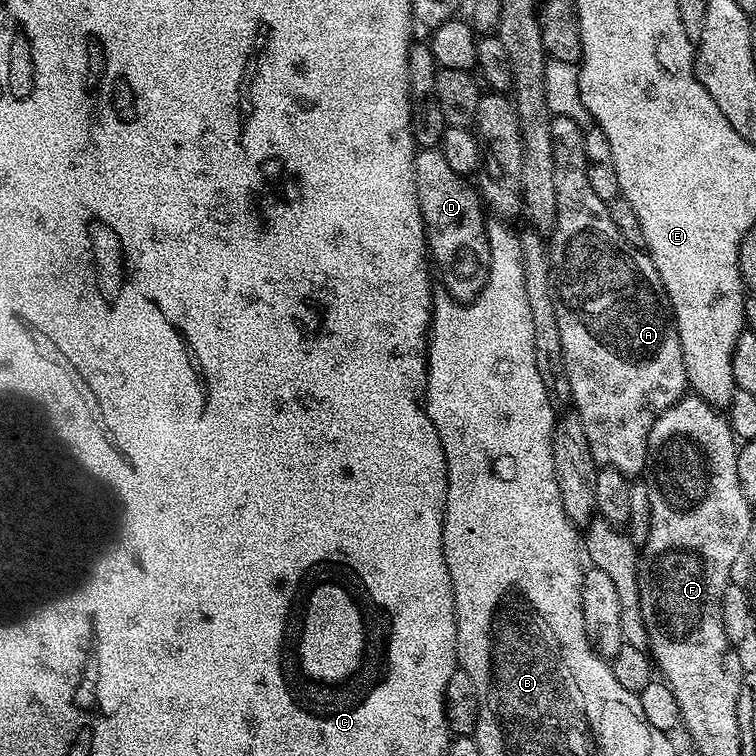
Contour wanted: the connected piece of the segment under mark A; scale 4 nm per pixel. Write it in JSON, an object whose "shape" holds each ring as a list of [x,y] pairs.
{"shape":[[[553,115],[550,138],[554,142],[554,186],[558,190],[558,218],[555,228],[550,233],[550,283],[554,298],[554,314],[558,314],[558,335],[562,337],[562,358],[566,366],[566,378],[570,378],[574,412],[580,417],[586,441],[589,442],[590,454],[593,455],[597,465],[613,468],[624,476],[636,478],[648,467],[648,435],[657,416],[662,415],[670,406],[674,406],[681,396],[685,395],[688,379],[686,378],[686,366],[682,362],[682,342],[678,338],[676,321],[672,319],[668,297],[664,295],[660,275],[651,256],[647,251],[633,250],[625,244],[618,226],[614,226],[610,218],[610,210],[606,201],[598,198],[594,190],[590,190],[584,134],[585,129],[580,128],[578,122],[565,116]]]}

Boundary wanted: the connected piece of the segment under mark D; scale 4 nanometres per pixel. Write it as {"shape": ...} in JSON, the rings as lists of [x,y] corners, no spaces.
{"shape":[[[439,147],[417,151],[414,182],[424,219],[424,235],[434,268],[440,271],[443,291],[461,302],[474,299],[486,286],[490,270],[490,242],[486,208],[475,187],[465,177],[454,174]]]}

